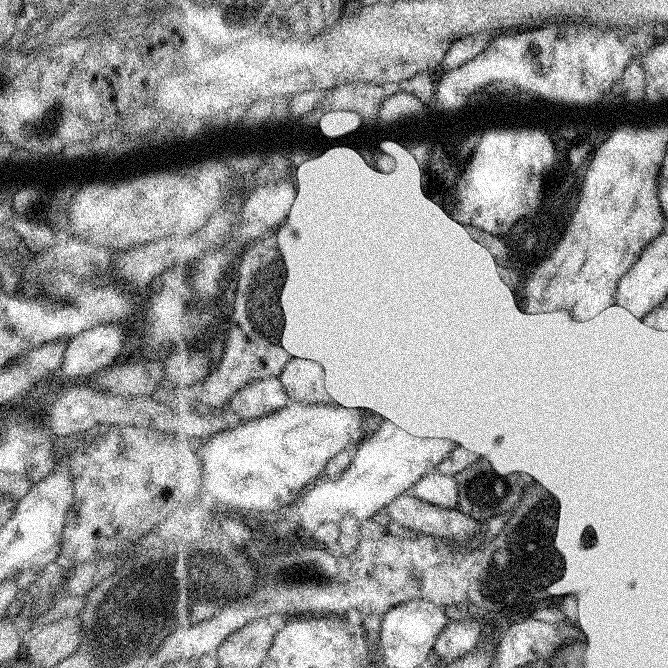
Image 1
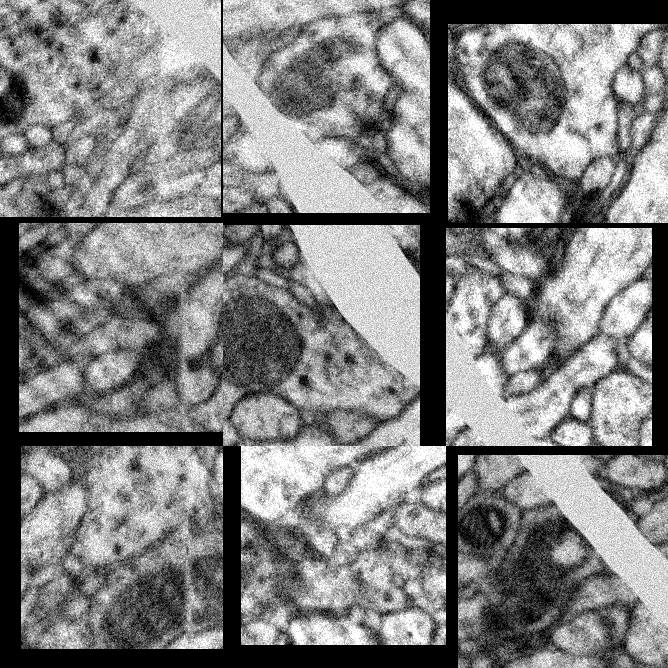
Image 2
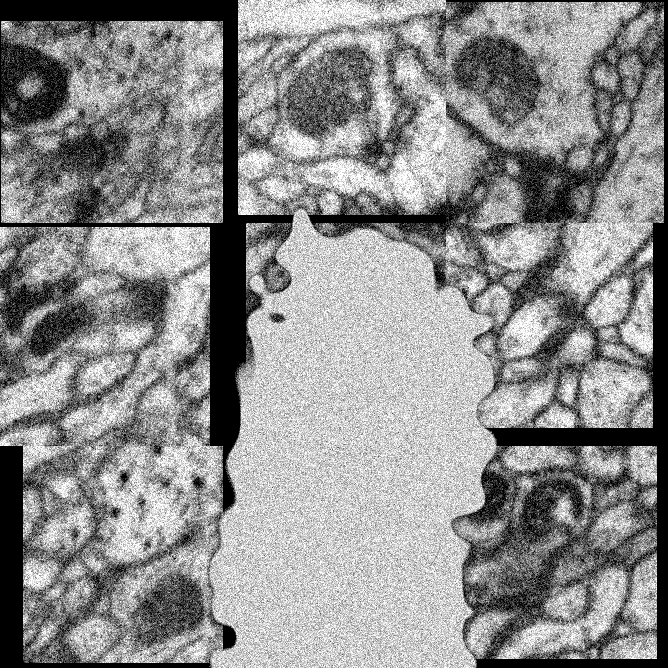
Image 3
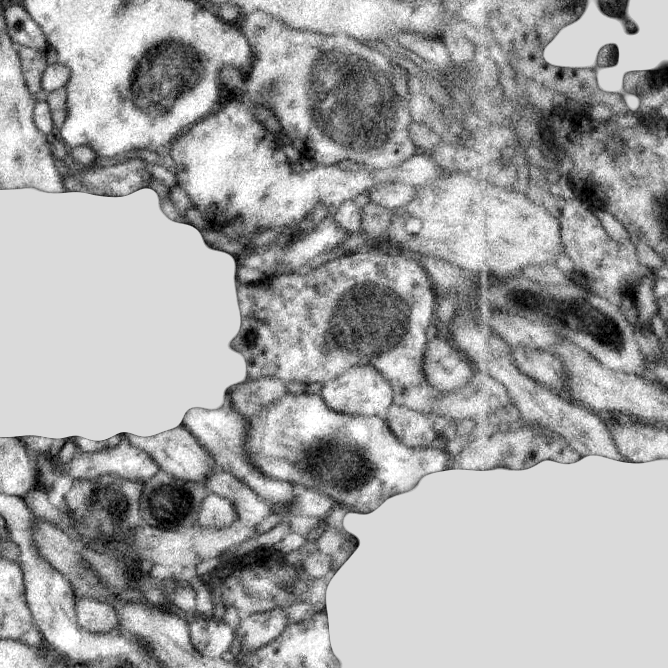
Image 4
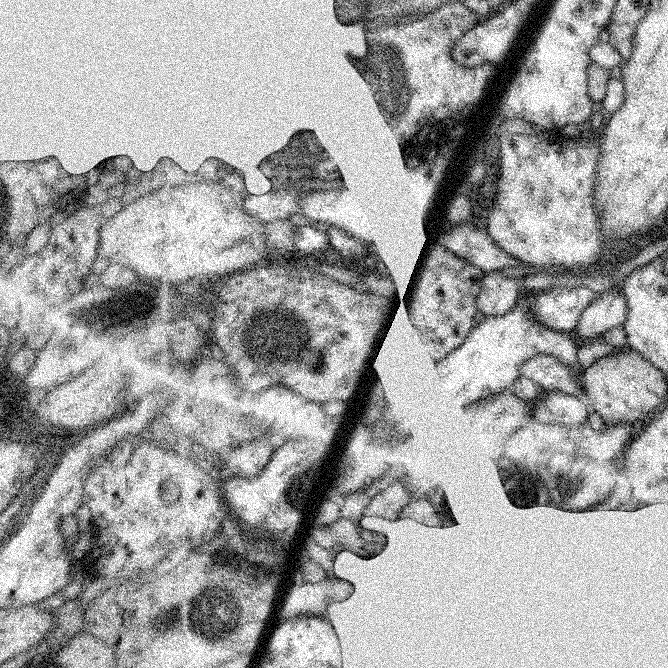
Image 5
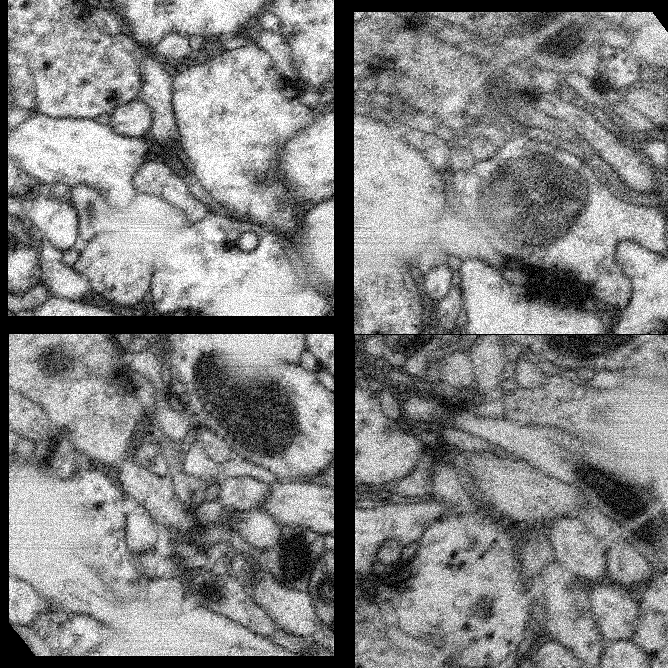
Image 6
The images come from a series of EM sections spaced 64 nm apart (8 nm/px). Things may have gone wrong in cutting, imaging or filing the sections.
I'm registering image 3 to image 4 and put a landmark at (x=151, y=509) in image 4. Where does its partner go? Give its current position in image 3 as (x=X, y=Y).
(x=505, y=500)

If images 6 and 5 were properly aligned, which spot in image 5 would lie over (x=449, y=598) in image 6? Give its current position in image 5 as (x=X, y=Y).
(x=144, y=512)

